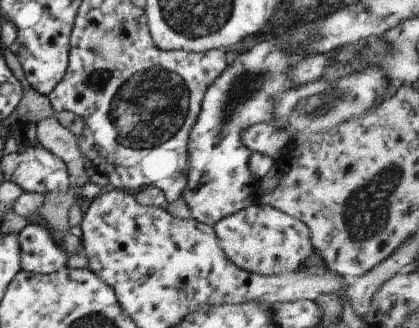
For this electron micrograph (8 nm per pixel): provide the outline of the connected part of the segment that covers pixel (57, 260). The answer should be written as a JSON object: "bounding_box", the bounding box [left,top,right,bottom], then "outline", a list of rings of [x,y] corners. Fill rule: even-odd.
{"bounding_box":[18,221,69,274],"outline":[[[33,221],[18,233],[20,272],[50,274],[66,268],[69,254],[52,239],[52,231]]]}

